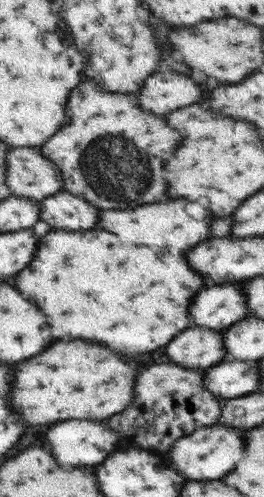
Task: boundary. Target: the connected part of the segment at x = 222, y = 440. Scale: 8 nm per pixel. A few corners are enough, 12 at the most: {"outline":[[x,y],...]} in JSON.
{"outline":[[206,426],[163,454],[188,481],[221,479],[245,431]]}

